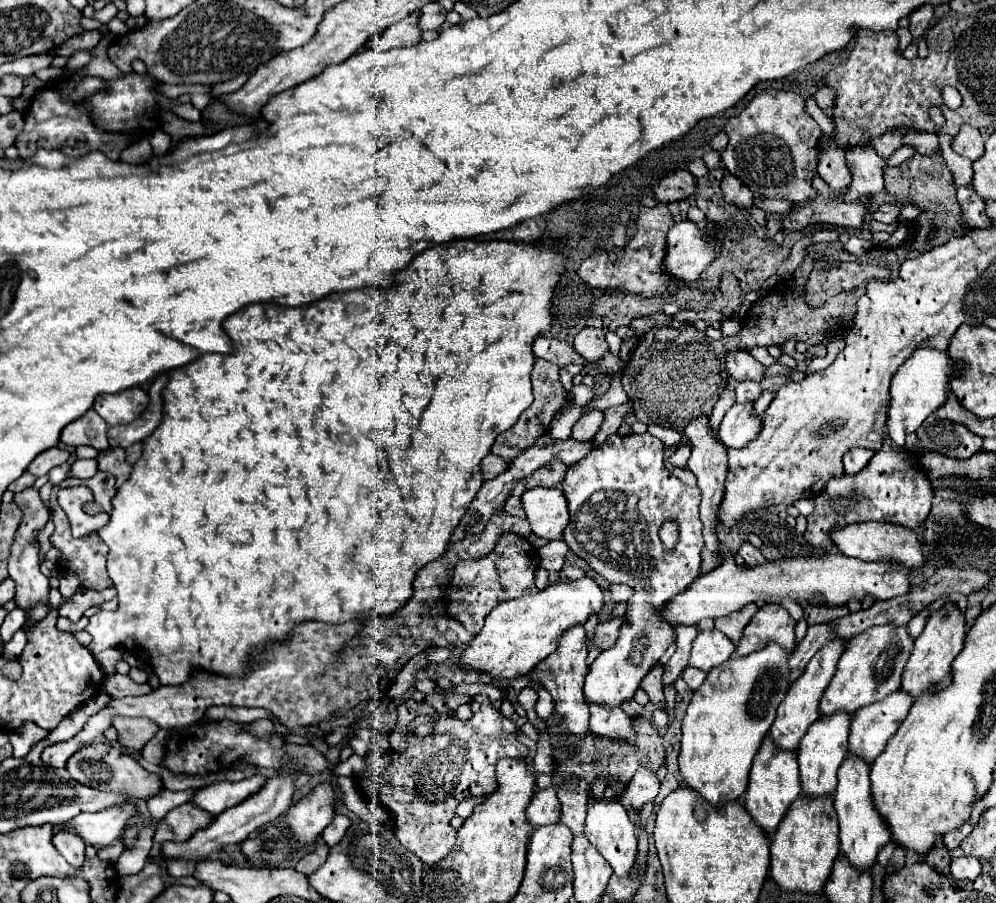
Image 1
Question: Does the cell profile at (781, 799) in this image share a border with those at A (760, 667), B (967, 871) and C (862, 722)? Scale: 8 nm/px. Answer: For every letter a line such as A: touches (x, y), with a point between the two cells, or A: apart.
A: touches (751, 766)
B: apart
C: apart

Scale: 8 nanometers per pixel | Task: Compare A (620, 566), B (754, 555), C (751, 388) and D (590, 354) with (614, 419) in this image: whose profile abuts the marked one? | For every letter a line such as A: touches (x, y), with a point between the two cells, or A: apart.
A: touches (605, 441)
B: apart
C: apart
D: apart

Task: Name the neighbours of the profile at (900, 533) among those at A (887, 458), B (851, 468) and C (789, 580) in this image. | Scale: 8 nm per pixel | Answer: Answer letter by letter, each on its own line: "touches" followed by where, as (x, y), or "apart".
A: touches (866, 521)
B: apart
C: touches (877, 561)

